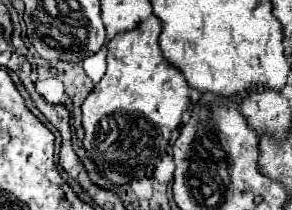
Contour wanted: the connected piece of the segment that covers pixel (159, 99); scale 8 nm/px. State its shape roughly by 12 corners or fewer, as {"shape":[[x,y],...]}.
{"shape":[[150,16],[108,42],[82,104],[114,184],[144,178],[190,104]]}

